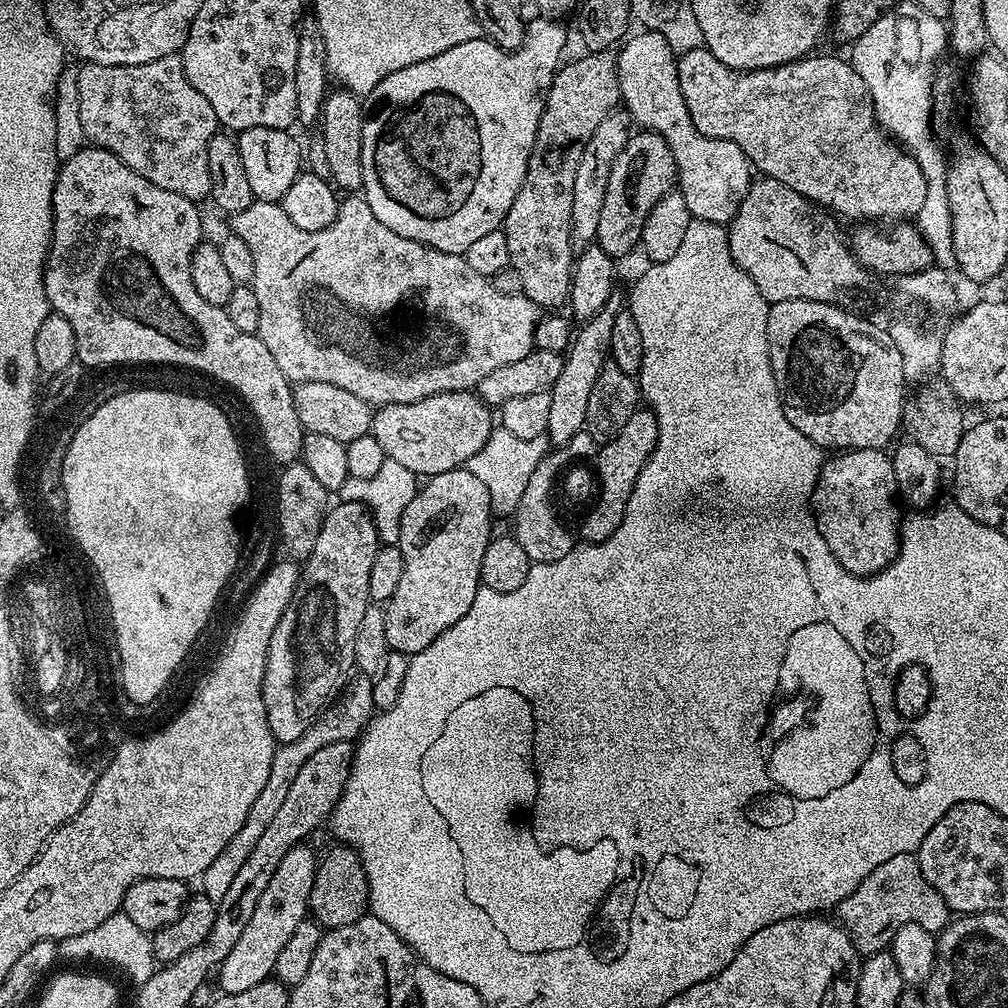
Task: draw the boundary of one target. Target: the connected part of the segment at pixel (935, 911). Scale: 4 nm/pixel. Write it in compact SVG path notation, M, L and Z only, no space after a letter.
M910 852L894 854L894 858L882 862L841 904L835 905L834 912L840 927L864 958L885 951L902 926L917 924L927 932L939 934L950 923L950 911L942 894L922 878L922 870Z

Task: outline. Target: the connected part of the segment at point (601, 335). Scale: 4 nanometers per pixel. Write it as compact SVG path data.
M612 294L594 315L587 317L580 329L575 329L571 337L568 351L564 356L562 374L550 389L550 422L546 433L553 445L563 446L574 438L574 434L582 431L586 418L586 406L590 402L590 390L594 390L594 382L598 382L598 374L609 363L612 350L612 334L616 316L622 310L622 300Z

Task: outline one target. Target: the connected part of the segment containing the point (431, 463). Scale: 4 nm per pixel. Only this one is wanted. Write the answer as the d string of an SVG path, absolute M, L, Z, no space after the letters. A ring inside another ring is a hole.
M473 391L439 392L409 404L379 405L372 413L370 434L378 438L378 446L382 446L385 457L406 466L406 469L414 472L417 477L427 478L467 465L468 459L478 454L478 450L482 450L494 427L493 413L491 416L488 412L491 412L489 405Z

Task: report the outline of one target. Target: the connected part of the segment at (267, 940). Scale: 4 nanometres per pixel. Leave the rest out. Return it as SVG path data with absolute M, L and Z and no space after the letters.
M297 846L282 858L278 870L274 870L274 878L270 878L270 886L258 898L258 906L254 906L254 914L246 925L246 930L234 942L234 948L220 964L220 989L224 994L242 994L242 990L250 990L250 986L258 986L258 982L269 979L275 973L278 954L282 954L282 946L290 942L290 934L298 930L298 922L308 915L308 899L314 886L318 856L305 846Z

